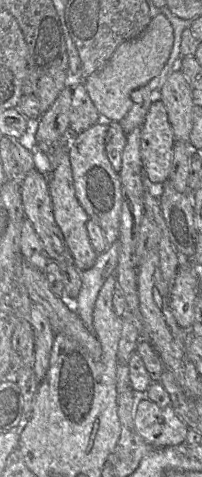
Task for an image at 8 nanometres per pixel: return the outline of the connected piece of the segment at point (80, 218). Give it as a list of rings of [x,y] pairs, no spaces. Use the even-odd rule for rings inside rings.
[[[68,152],[58,158],[57,166],[50,173],[44,175],[46,175],[48,179],[54,219],[71,251],[73,263],[79,271],[88,270],[95,264],[98,253],[92,247],[87,231],[87,222],[90,218],[80,205],[75,194]]]

